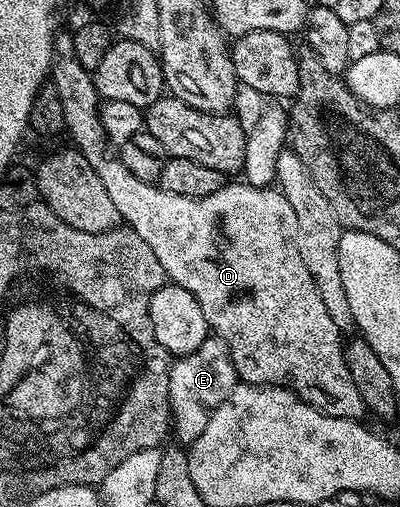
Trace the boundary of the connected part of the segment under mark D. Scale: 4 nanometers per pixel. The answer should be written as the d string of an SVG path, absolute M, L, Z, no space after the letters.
M58 34L55 40L51 85L55 89L55 93L59 93L59 102L63 105L65 131L67 135L73 138L72 146L76 150L82 151L87 157L87 161L91 161L95 173L99 173L99 181L103 181L103 186L107 188L107 194L111 197L111 202L115 204L120 222L131 228L135 233L139 233L139 237L143 237L143 241L147 241L147 245L151 245L151 253L155 253L155 257L159 257L159 265L163 265L166 276L176 286L190 291L195 297L195 301L199 301L199 305L203 309L203 317L207 317L212 334L223 340L227 345L229 355L233 358L233 364L237 370L238 380L242 384L255 387L286 387L287 390L293 392L300 402L311 404L313 408L325 415L339 417L340 419L360 420L362 418L361 414L365 415L367 408L363 397L359 395L359 391L355 387L355 381L351 379L351 373L347 369L343 333L331 321L331 313L327 313L327 308L323 306L323 300L319 297L319 289L315 289L315 281L311 277L311 273L307 273L307 265L303 265L303 257L299 253L299 217L295 217L295 209L291 209L291 204L287 201L285 194L273 187L256 187L244 181L238 181L238 183L229 181L226 182L225 186L207 197L192 199L191 197L179 197L179 193L167 193L157 183L139 181L139 177L135 177L135 173L131 173L131 169L127 169L127 165L114 152L113 155L109 152L111 147L105 138L105 130L101 124L101 104L103 100L95 89L92 74L87 69L83 69L79 57L75 57L72 34Z

